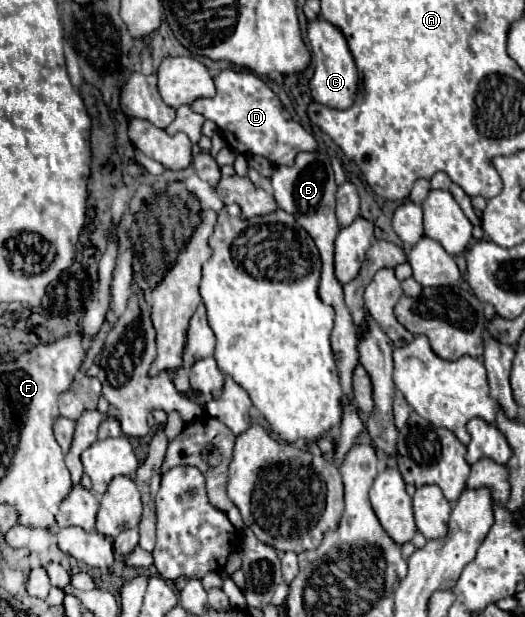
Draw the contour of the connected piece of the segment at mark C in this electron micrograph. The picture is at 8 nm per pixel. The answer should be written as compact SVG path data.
M314 18L314 20L308 20L306 32L308 32L308 42L312 46L314 62L316 62L316 70L310 80L312 98L330 108L348 108L354 102L354 94L358 88L358 72L356 72L352 52L346 44L346 38L342 36L342 30L324 18Z

